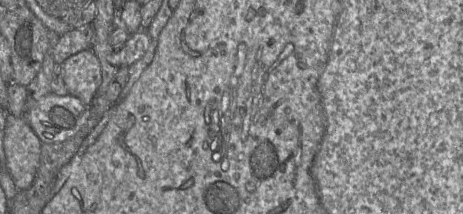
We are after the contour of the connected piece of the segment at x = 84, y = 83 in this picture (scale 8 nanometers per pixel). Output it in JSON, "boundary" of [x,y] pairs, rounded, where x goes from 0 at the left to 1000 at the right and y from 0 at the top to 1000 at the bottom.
{"boundary":[[[201,229],[151,262],[132,308],[149,444],[168,453],[194,500],[220,379],[216,285]]]}

